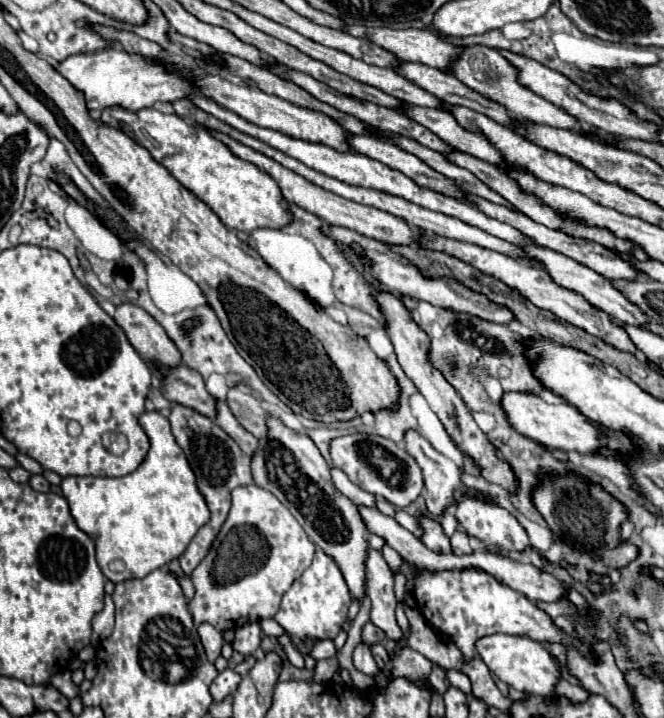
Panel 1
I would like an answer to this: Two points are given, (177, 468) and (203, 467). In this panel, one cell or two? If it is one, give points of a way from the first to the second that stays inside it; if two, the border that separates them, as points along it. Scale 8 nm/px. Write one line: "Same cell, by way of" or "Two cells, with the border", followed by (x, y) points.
Two cells, with the border (171, 430), (175, 437), (175, 442), (185, 453), (189, 466), (194, 472), (197, 488), (201, 496), (205, 497), (207, 507)

